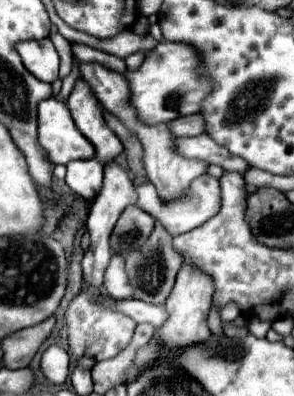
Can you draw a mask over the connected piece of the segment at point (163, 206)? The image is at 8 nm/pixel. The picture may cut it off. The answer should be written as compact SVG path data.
M202 175L202 177L194 179L192 185L190 185L190 189L184 193L184 197L180 197L180 199L174 201L174 203L164 203L164 201L160 201L152 183L138 185L136 191L138 191L138 207L144 209L146 213L150 213L150 215L152 215L156 221L160 221L162 225L166 225L172 235L186 233L186 231L190 231L190 229L202 225L206 219L214 217L214 213L218 211L218 205L220 205L220 183L218 183L218 179L214 179L214 177L210 177L210 175Z

